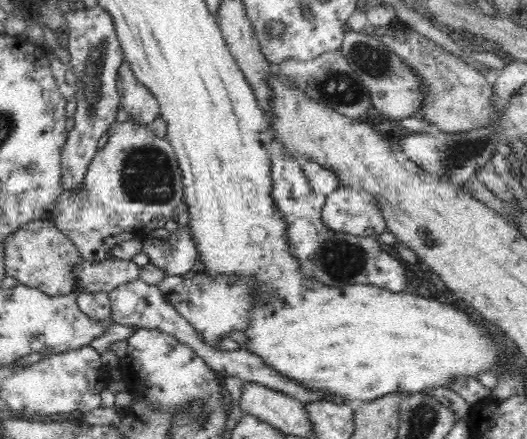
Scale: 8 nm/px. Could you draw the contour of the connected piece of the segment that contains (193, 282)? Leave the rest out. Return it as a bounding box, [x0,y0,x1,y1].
[157,272,253,348]

